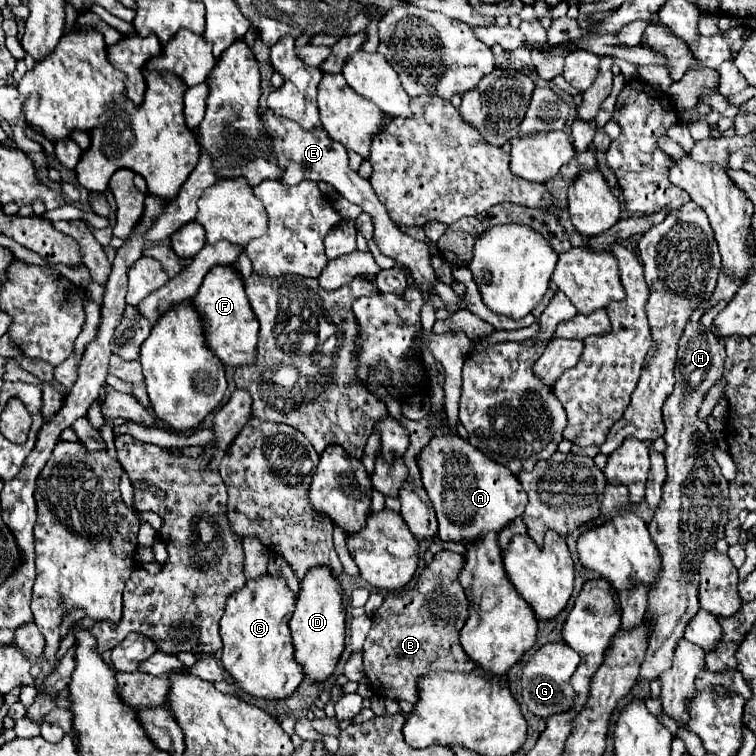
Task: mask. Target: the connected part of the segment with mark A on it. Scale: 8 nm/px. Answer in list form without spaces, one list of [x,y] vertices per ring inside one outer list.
[[[448,433],[448,439],[436,439],[436,443],[428,443],[422,451],[424,455],[418,455],[418,465],[424,489],[438,517],[442,541],[478,541],[488,533],[500,533],[524,513],[528,497],[516,475],[492,463],[484,453],[470,447],[468,441]]]

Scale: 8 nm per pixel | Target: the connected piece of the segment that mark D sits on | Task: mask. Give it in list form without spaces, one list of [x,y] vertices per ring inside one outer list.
[[[328,569],[310,571],[308,577],[300,581],[300,595],[296,601],[296,611],[290,619],[290,633],[294,643],[294,657],[302,665],[304,675],[314,683],[324,683],[332,677],[342,651],[344,651],[344,619],[346,611],[342,605],[340,583],[332,579]]]

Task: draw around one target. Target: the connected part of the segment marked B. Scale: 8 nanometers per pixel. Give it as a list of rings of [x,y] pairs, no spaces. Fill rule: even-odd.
[[[442,551],[434,555],[434,561],[420,573],[416,585],[408,589],[404,595],[386,595],[384,603],[372,613],[372,629],[364,643],[364,673],[380,697],[388,697],[394,701],[418,701],[418,683],[430,671],[458,671],[468,673],[474,671],[474,663],[464,655],[464,649],[458,641],[458,635],[468,619],[468,597],[458,577],[464,567],[464,557],[452,551]]]

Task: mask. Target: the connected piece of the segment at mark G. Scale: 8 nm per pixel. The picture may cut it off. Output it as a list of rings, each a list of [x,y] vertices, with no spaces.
[[[546,643],[534,653],[534,657],[526,663],[522,671],[522,697],[530,713],[548,719],[550,715],[566,713],[574,707],[576,691],[570,685],[570,677],[574,675],[578,663],[580,663],[578,653],[570,649],[566,643]]]

